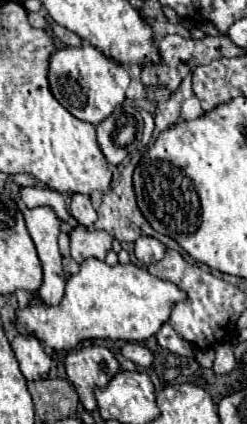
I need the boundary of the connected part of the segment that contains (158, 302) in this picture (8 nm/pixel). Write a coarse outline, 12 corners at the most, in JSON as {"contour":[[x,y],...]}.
{"contour":[[87,258],[57,306],[17,324],[53,350],[141,342],[187,294],[133,262]]}

